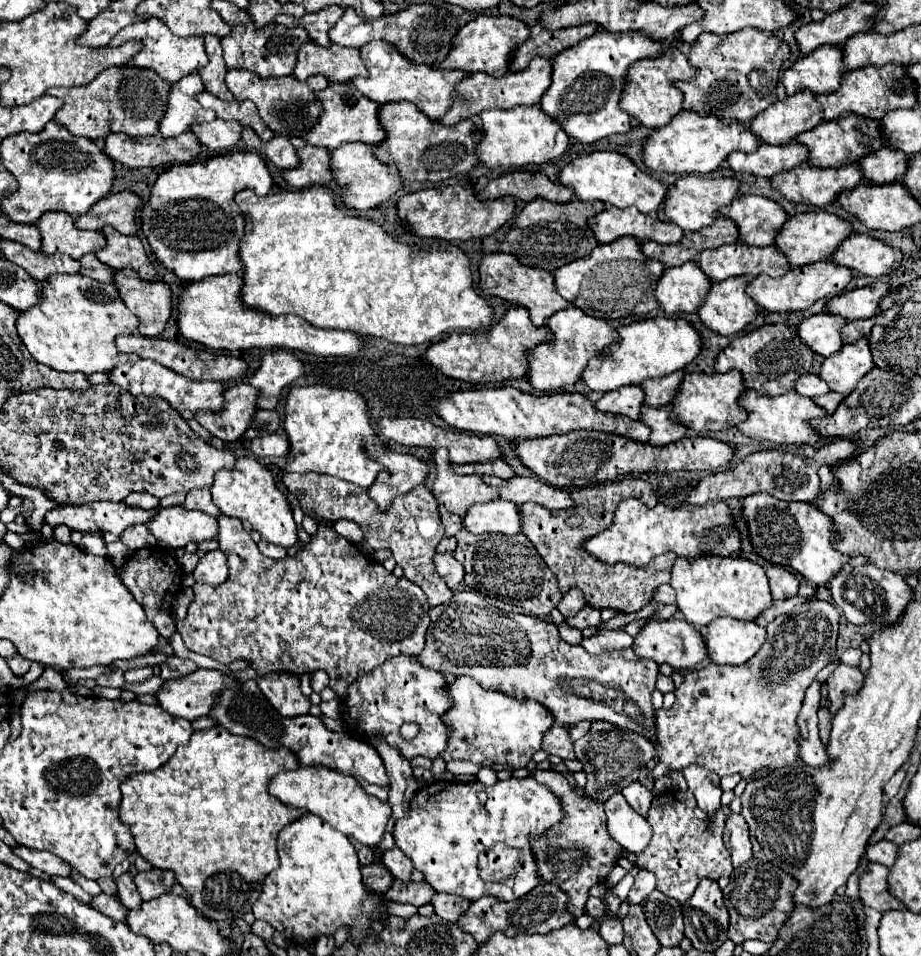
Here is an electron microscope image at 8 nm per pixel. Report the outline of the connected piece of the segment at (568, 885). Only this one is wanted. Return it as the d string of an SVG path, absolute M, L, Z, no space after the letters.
M536 769L530 773L530 777L546 785L560 799L564 811L564 819L560 823L550 827L542 835L530 839L532 853L538 863L538 875L544 879L544 883L554 883L568 895L566 909L574 919L578 919L584 913L588 889L606 879L606 875L610 873L610 869L618 859L620 845L614 843L614 839L610 839L606 831L606 815L602 803L590 803L590 799L584 799L584 795L578 797L570 789L562 773Z

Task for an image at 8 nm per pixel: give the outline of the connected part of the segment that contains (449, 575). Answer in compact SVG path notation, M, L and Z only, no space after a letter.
M434 555L434 565L438 575L446 581L446 585L450 589L456 589L458 583L462 583L464 579L464 567L452 557L452 555Z

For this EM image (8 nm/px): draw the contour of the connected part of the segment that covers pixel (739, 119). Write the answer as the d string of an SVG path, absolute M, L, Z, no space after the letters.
M742 29L730 35L714 35L714 33L702 33L690 47L688 59L692 67L698 69L698 73L688 81L676 81L676 87L684 93L682 109L696 111L698 115L716 115L722 123L750 123L754 115L764 111L770 103L776 101L776 85L780 79L780 67L790 57L790 47L774 37L768 31L760 29Z

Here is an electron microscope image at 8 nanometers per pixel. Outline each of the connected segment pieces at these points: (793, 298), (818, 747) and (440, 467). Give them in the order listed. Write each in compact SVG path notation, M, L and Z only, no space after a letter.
M816 261L804 267L790 269L788 275L770 279L768 275L758 275L746 287L746 293L754 299L754 303L772 313L790 313L808 309L814 301L824 299L826 295L840 295L848 283L852 281L852 271L846 267L834 267L832 261Z
M814 681L806 689L804 705L798 713L798 759L812 767L822 767L822 763L826 763L826 751L818 737L816 725L816 711L820 707L820 687L822 683Z
M436 449L432 451L432 463L436 469L436 479L432 485L432 493L438 503L442 503L450 513L466 515L468 507L474 503L488 503L498 497L498 491L494 487L482 483L482 477L478 475L454 475L450 471L450 461L446 459L446 451Z

